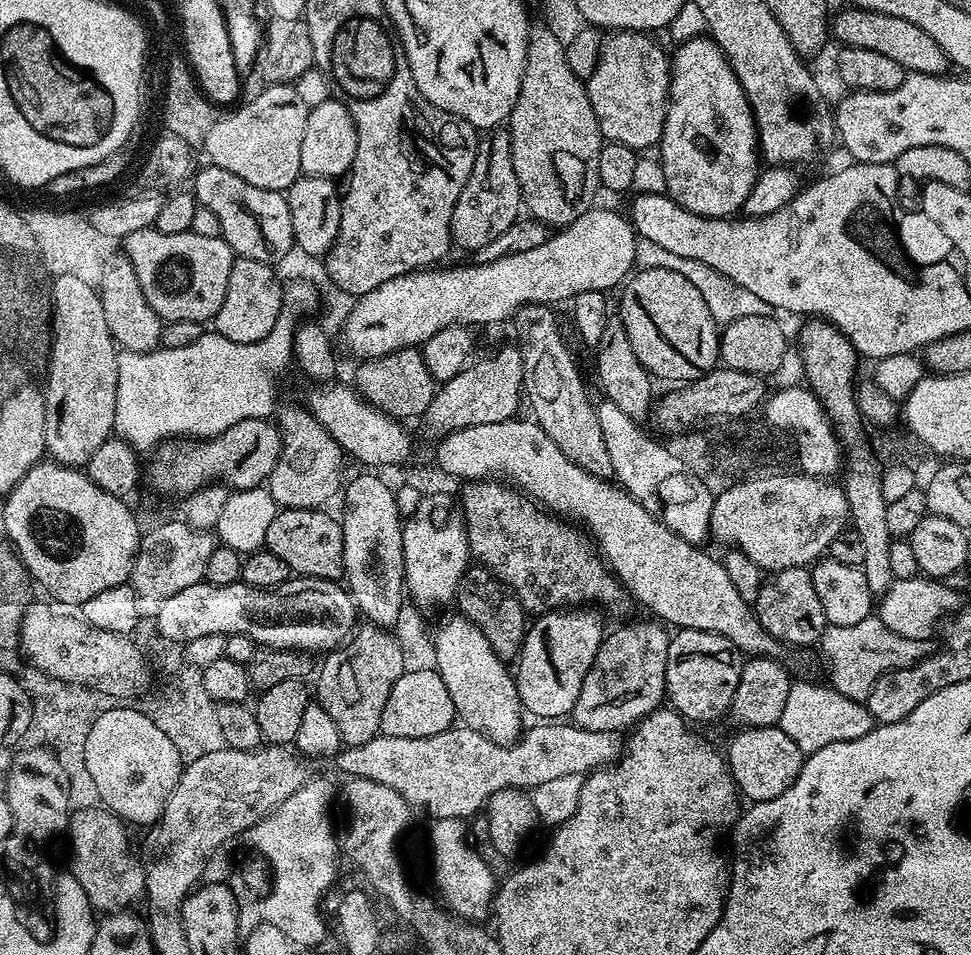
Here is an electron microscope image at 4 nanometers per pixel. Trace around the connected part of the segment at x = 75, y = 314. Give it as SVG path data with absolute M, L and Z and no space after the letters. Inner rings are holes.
M64 274L51 281L50 289L51 347L48 378L44 381L45 451L57 464L82 468L115 429L119 353L106 323L100 293L94 286Z

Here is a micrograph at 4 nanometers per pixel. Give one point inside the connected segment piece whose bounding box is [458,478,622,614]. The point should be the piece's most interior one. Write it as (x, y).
(548, 562)

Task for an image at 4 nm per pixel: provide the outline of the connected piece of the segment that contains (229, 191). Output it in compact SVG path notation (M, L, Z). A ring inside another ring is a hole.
M209 163L207 167L201 167L194 176L196 202L199 207L214 210L218 217L220 235L237 257L245 256L272 264L282 259L288 251L293 251L296 243L294 222L290 222L288 197L283 191L259 189L213 163Z

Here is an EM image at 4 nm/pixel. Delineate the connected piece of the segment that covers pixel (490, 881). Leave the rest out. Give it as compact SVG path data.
M436 820L433 825L432 876L440 891L439 899L449 912L469 922L484 922L487 916L489 919L494 904L498 876L496 880L491 866L468 845L468 840L464 837L464 820Z

